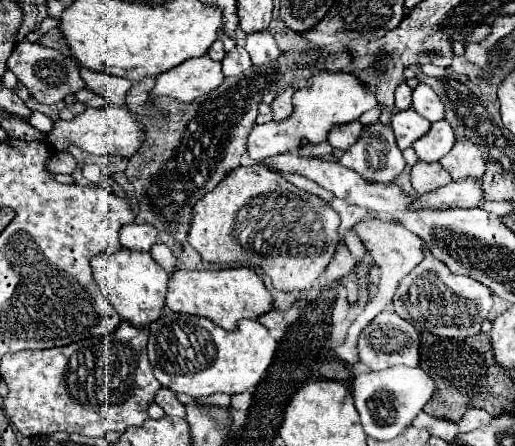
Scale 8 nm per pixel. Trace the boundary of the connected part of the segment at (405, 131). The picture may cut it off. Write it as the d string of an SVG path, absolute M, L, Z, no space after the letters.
M414 109L396 111L390 125L396 133L396 143L402 151L408 149L416 139L420 139L430 129L430 121L424 119L422 115L418 115Z

